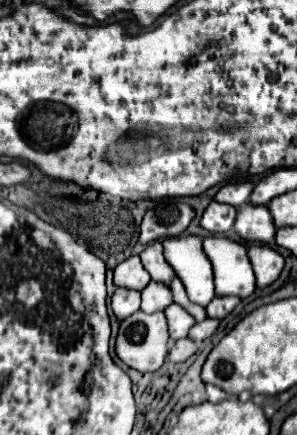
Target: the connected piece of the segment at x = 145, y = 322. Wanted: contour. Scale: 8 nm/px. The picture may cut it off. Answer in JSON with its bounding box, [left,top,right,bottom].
[116,309,168,373]

